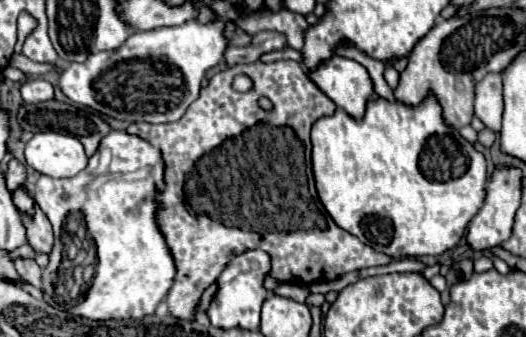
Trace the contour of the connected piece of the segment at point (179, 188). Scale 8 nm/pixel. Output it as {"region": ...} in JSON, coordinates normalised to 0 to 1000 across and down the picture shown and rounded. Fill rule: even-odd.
{"region":[[[529,178],[513,190],[449,190],[414,214],[399,249],[380,267],[380,291],[361,309],[338,362],[259,362],[243,374],[247,398],[262,398],[266,409],[297,427],[316,481],[316,558],[300,576],[300,593],[308,599],[300,665],[335,777],[335,825],[319,866],[327,932],[361,950],[376,884],[411,837],[433,772],[487,730],[506,742],[517,766],[513,819],[574,849],[589,837],[631,837],[662,807],[745,777],[741,760],[715,748],[665,688],[643,677],[605,588],[593,516],[589,386],[605,350],[631,344],[635,326],[639,309],[586,231],[567,184]],[[452,220],[468,220],[479,237],[479,267],[452,273],[441,261]],[[494,291],[510,291],[517,303],[517,326],[494,320]]]}

